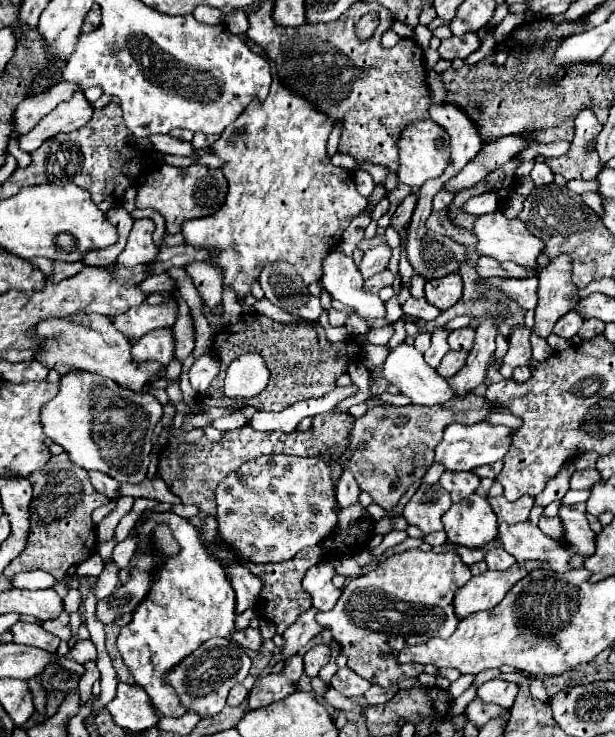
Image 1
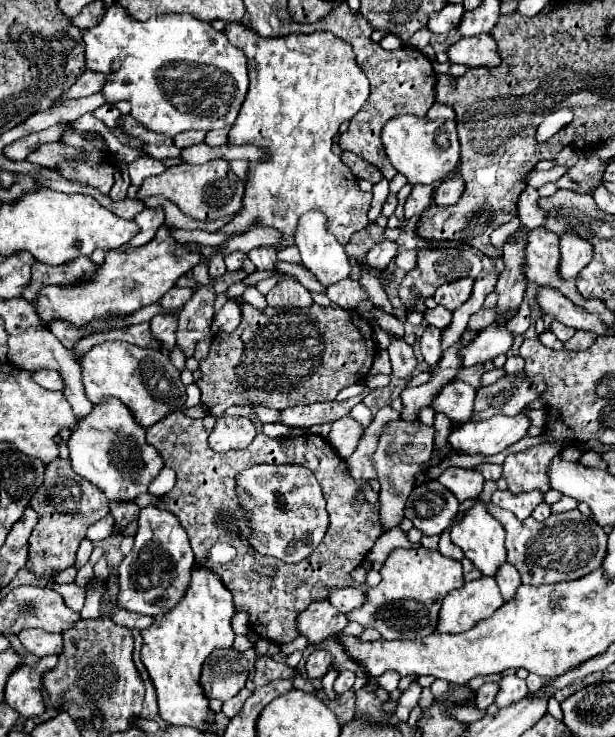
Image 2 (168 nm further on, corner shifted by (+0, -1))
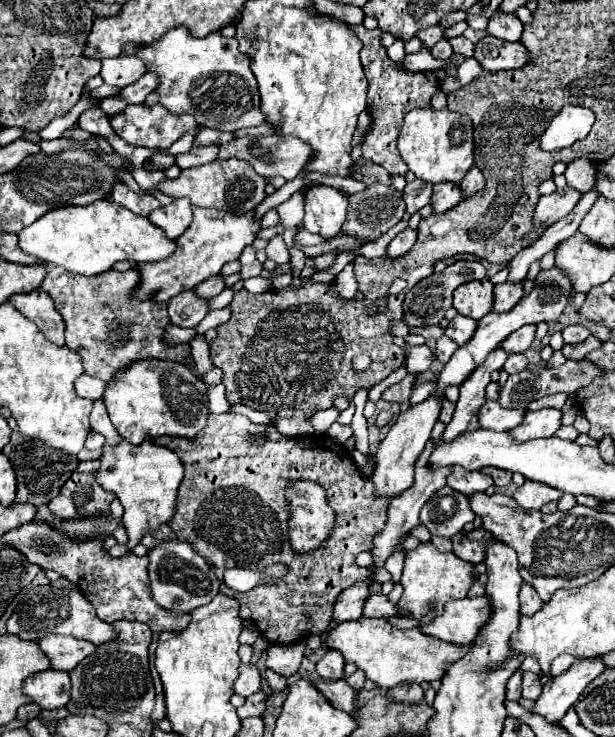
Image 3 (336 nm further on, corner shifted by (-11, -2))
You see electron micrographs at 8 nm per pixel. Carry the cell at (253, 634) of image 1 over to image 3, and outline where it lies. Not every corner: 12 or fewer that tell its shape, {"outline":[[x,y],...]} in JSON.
{"outline":[[311,680],[331,706],[355,712],[353,696],[345,680]]}

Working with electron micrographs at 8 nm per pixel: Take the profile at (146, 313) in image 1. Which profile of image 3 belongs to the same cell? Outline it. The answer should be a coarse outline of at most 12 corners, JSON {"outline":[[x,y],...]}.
{"outline":[[221,276],[197,284],[197,298],[215,298],[223,288]]}

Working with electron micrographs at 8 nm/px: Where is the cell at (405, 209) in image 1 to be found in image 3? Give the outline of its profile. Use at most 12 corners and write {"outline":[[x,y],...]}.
{"outline":[[433,186],[433,212],[447,212],[463,200],[459,186]]}

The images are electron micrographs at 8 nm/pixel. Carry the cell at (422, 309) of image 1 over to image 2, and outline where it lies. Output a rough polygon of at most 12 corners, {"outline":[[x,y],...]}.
{"outline":[[440,305],[426,309],[426,323],[446,331],[452,313]]}

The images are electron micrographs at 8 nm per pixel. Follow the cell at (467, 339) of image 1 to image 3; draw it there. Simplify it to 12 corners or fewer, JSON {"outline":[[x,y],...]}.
{"outline":[[497,284],[493,312],[509,312],[523,296],[521,284]]}

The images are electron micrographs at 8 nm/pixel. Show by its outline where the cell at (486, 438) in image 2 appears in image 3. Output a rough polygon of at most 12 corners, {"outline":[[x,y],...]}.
{"outline":[[527,410],[507,434],[515,442],[551,438],[561,426],[561,410]]}

